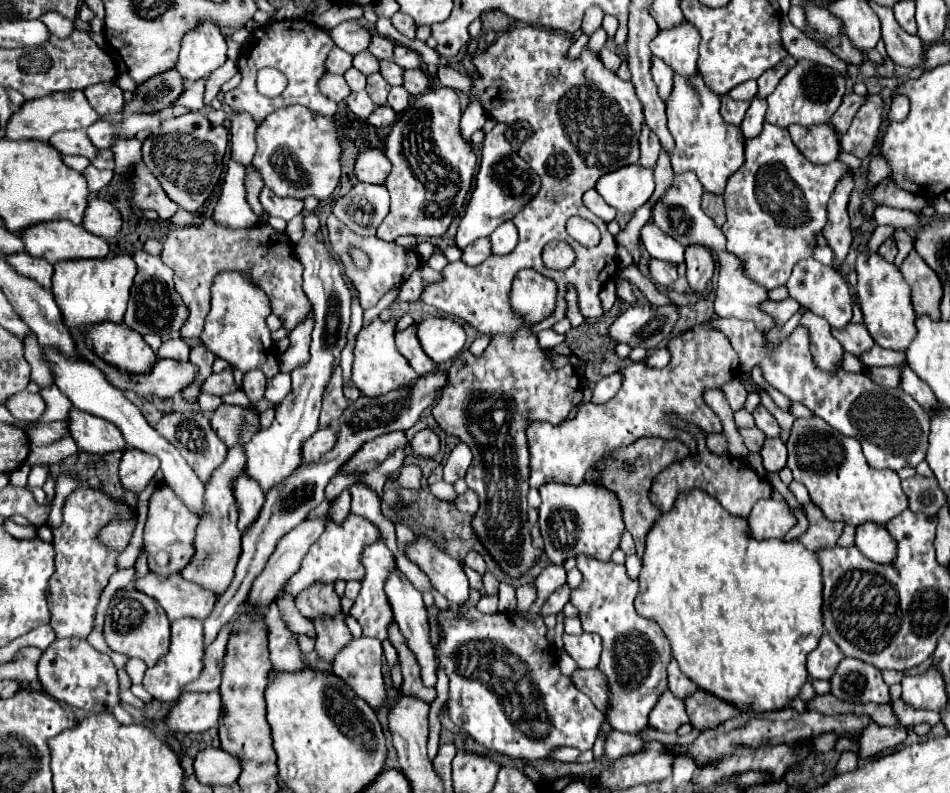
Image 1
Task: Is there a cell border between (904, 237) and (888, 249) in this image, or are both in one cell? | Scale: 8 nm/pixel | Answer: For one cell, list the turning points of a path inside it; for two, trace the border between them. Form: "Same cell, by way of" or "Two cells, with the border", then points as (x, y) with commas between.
Two cells, with the border (893, 236), (896, 239), (896, 244), (898, 245), (898, 254), (896, 254), (896, 258), (894, 258), (893, 263)

